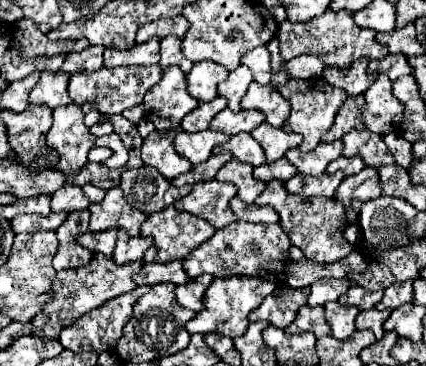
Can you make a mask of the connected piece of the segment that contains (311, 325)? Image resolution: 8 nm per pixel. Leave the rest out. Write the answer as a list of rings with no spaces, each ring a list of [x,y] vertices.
[[[301,307],[297,311],[297,317],[289,323],[289,327],[285,329],[289,335],[301,335],[301,333],[313,333],[315,337],[323,337],[329,335],[329,325],[325,323],[325,315],[323,315],[323,307]]]

